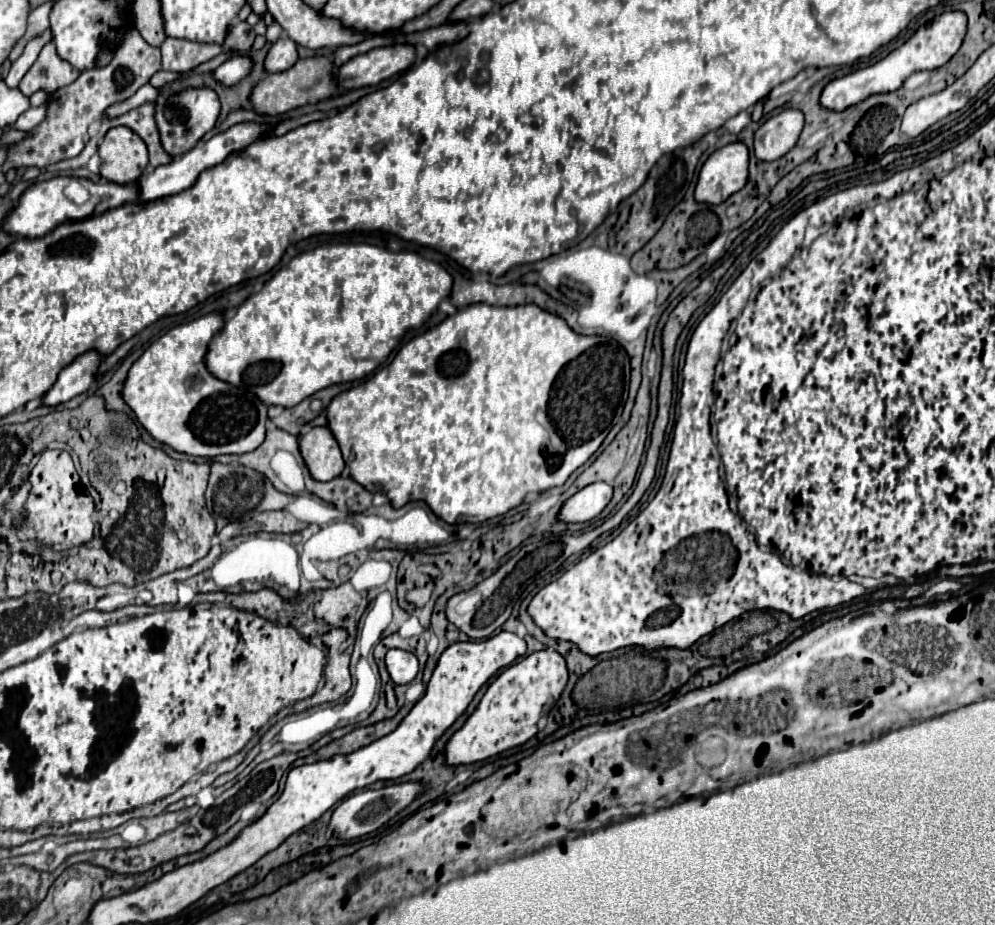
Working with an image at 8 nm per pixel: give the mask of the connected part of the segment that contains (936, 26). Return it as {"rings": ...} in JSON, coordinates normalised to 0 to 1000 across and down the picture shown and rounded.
{"rings":[[[949,13],[943,19],[937,22],[937,26],[927,28],[913,45],[909,45],[905,52],[901,52],[898,56],[894,56],[890,63],[886,63],[884,67],[860,76],[848,84],[840,84],[836,86],[824,104],[824,112],[830,119],[836,121],[846,121],[870,106],[874,106],[876,102],[884,102],[884,99],[898,99],[907,93],[907,89],[925,76],[941,76],[945,71],[949,71],[965,52],[967,43],[971,37],[971,15],[969,13]]]}

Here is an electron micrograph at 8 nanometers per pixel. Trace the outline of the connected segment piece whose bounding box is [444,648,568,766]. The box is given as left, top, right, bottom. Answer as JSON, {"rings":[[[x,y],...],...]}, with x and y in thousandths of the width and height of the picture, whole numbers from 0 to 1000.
{"rings":[[[555,703],[537,705],[519,718],[511,720],[488,746],[480,765],[466,781],[462,789],[454,794],[454,798],[446,806],[446,822],[450,828],[476,826],[488,819],[494,819],[511,809],[523,806],[533,800],[541,789],[539,781],[553,770],[553,765],[561,759],[567,742],[571,737],[571,724],[567,711]]]}

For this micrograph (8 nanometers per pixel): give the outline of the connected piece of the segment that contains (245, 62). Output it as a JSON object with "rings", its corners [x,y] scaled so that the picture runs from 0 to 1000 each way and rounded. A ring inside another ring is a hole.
{"rings":[[[245,58],[233,61],[225,69],[221,69],[213,80],[215,84],[219,84],[219,89],[223,89],[223,93],[235,93],[239,84],[247,84],[247,80],[251,80],[251,63],[247,63]]]}

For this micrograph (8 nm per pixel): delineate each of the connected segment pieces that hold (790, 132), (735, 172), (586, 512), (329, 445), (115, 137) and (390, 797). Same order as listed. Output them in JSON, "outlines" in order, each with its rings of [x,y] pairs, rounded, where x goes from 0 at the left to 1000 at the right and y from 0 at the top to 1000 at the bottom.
{"outlines":[[[[792,117],[770,130],[758,145],[758,166],[766,175],[786,171],[802,151],[808,136],[804,119]]],[[[736,154],[712,169],[702,188],[697,214],[702,218],[726,221],[742,208],[752,192],[752,160],[746,154]]],[[[597,521],[581,530],[563,551],[567,564],[591,564],[599,560],[615,538],[615,525],[609,521]]],[[[330,461],[314,463],[312,467],[302,471],[302,489],[306,499],[318,519],[332,519],[344,512],[346,495],[338,474],[334,471]]],[[[119,136],[119,138],[113,138],[107,143],[105,147],[105,154],[101,156],[101,190],[111,195],[111,197],[117,197],[117,199],[131,199],[131,197],[137,197],[145,182],[149,179],[149,162],[147,162],[147,156],[143,154],[143,149],[139,149],[139,145],[135,145],[131,138],[127,136]]],[[[408,845],[408,848],[394,848],[394,850],[388,850],[382,854],[358,856],[354,861],[350,861],[348,865],[344,865],[344,869],[338,871],[338,876],[332,884],[330,897],[334,897],[342,908],[356,908],[366,902],[372,902],[378,895],[382,895],[384,891],[388,891],[392,884],[396,884],[404,874],[408,874],[424,854],[426,854],[424,848]]]]}

